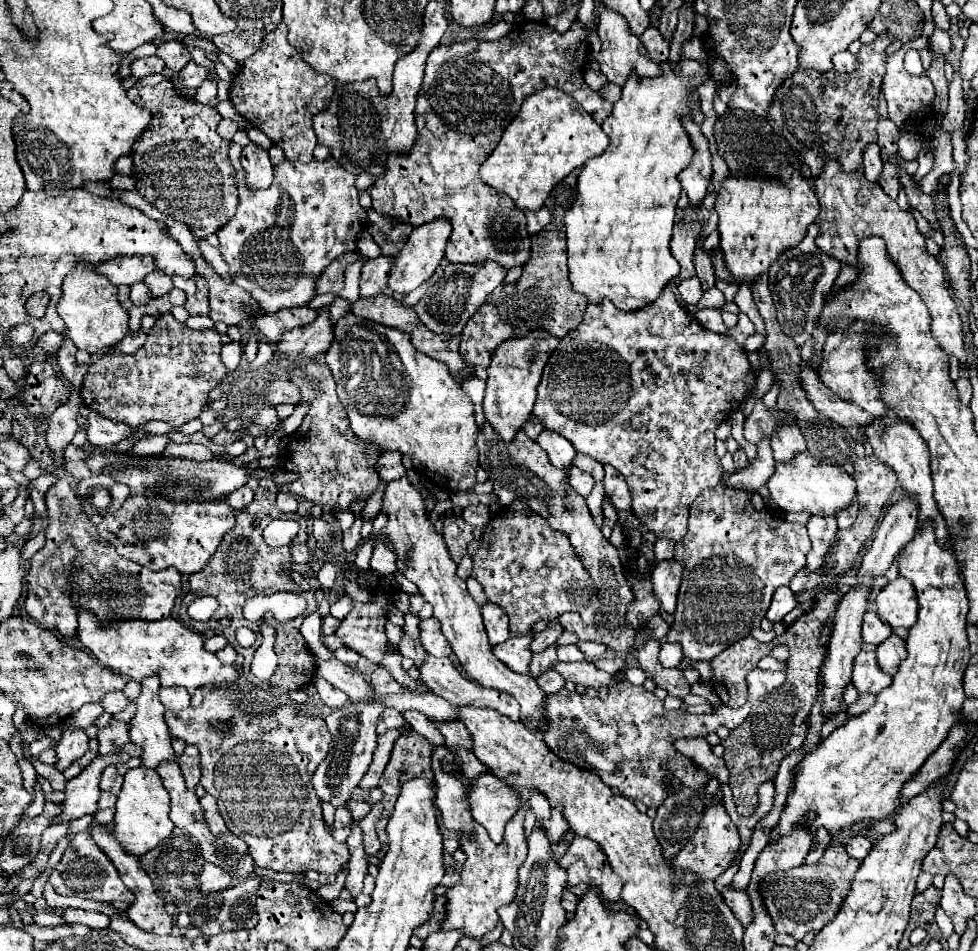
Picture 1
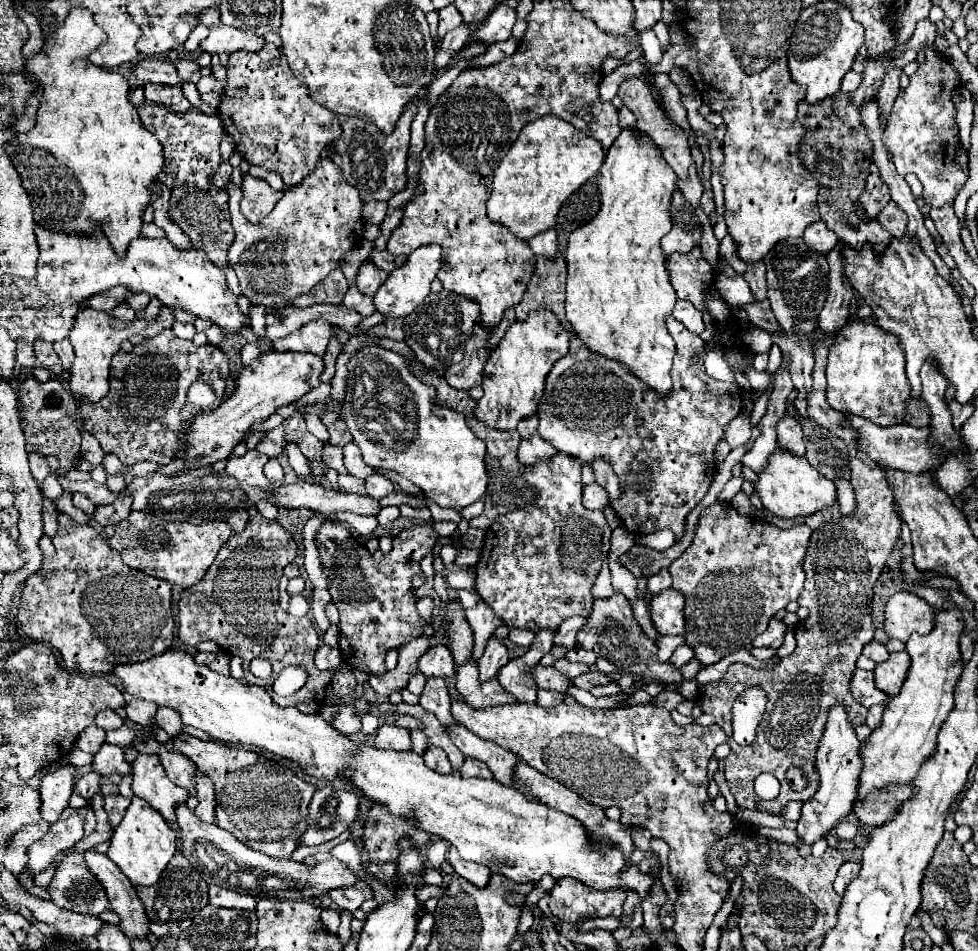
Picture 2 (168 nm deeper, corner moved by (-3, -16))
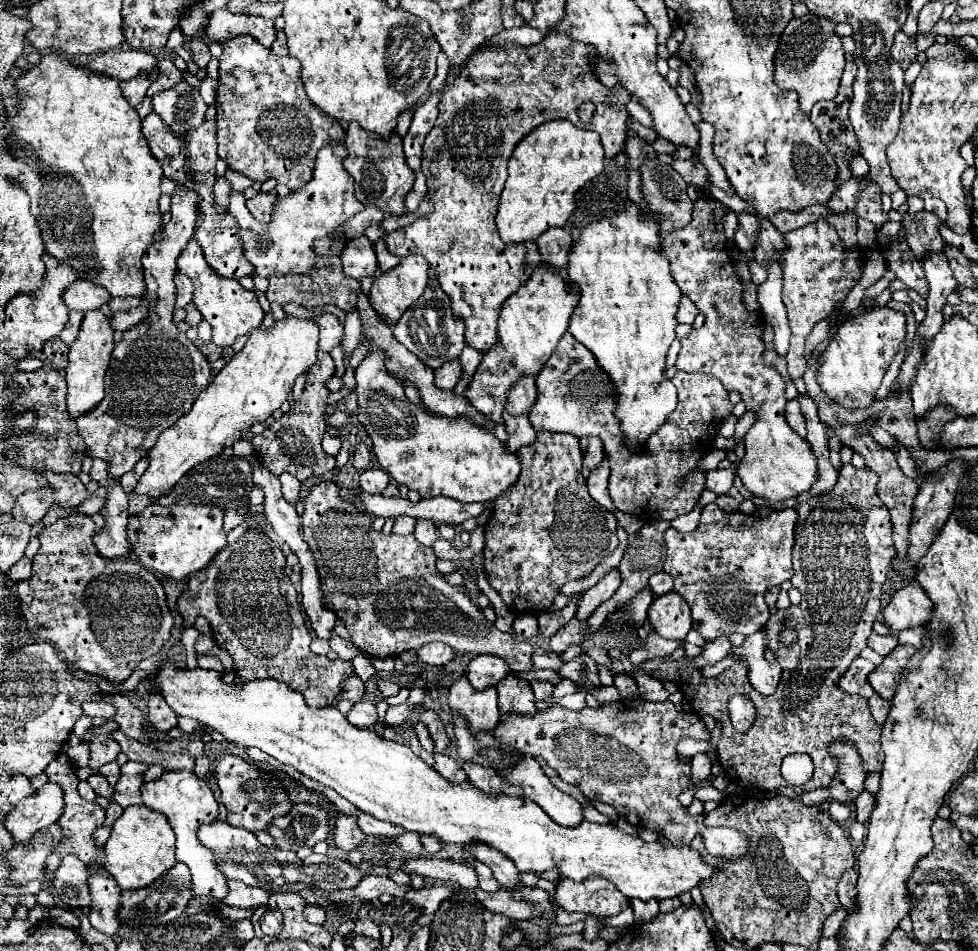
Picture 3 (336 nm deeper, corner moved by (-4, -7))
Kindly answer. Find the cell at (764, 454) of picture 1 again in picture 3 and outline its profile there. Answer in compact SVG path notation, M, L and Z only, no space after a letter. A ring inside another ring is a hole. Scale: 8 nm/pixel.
M770 265L768 281L758 285L760 309L766 315L766 321L774 327L774 349L780 357L786 357L790 349L790 325L786 317L786 307L782 303L782 269L780 265Z

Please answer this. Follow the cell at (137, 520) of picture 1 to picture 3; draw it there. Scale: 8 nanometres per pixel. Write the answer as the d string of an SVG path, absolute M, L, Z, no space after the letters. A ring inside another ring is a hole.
M150 505L144 513L130 517L130 553L142 567L154 573L162 573L172 579L186 579L194 571L204 569L216 551L226 545L226 531L222 529L222 523L224 511L214 505Z

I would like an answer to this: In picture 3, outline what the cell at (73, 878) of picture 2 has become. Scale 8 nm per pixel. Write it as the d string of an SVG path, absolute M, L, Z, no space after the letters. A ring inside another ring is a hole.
M66 855L54 875L54 889L62 903L70 907L90 907L90 889L86 887L86 865L76 855Z

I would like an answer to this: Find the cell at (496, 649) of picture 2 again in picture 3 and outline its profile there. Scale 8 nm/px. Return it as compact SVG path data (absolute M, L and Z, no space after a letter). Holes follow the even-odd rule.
M476 655L468 663L468 681L472 683L474 689L482 691L490 685L496 685L500 679L508 675L506 661L498 655Z

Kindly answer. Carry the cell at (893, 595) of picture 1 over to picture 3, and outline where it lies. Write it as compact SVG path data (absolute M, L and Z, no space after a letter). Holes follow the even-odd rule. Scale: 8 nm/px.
M910 583L894 593L882 615L892 631L904 631L926 625L932 619L932 611L934 605L926 591L918 583Z

